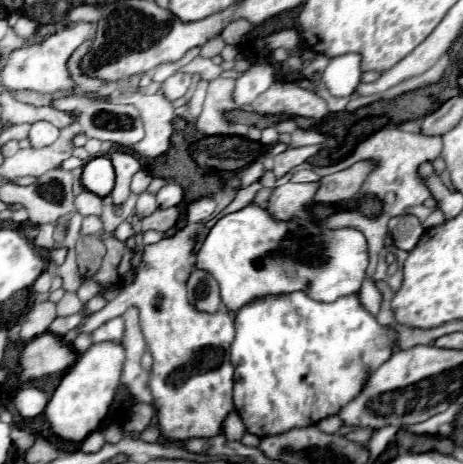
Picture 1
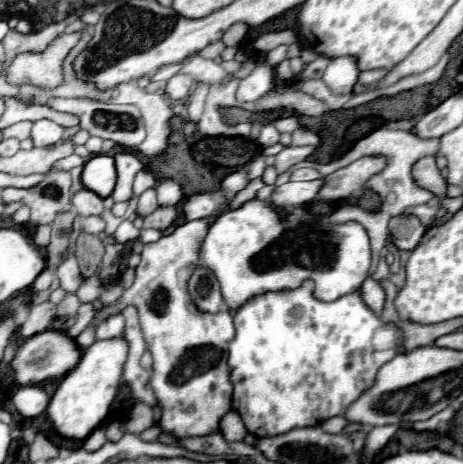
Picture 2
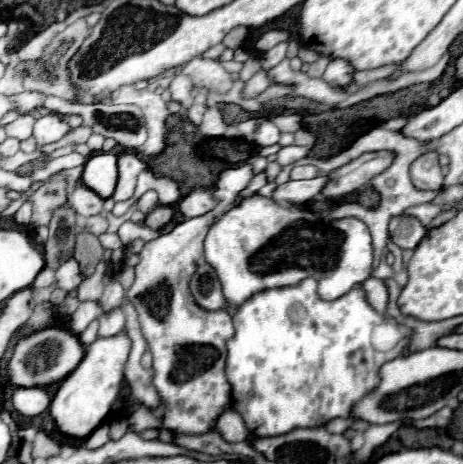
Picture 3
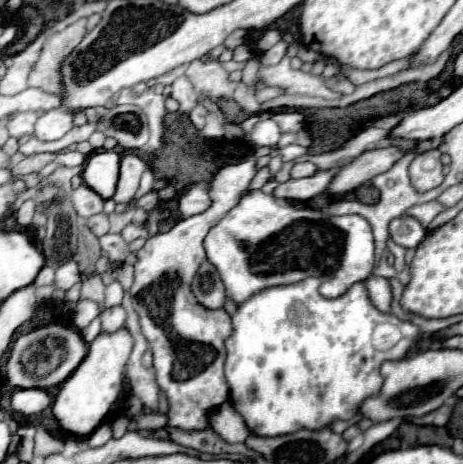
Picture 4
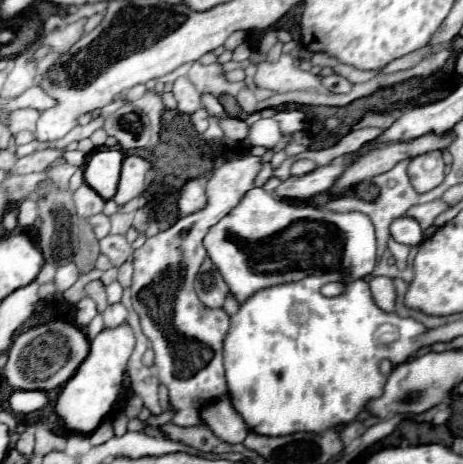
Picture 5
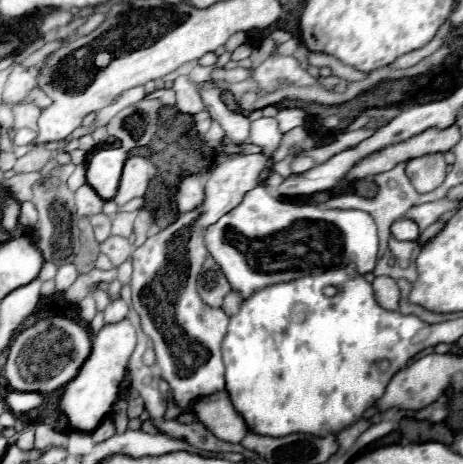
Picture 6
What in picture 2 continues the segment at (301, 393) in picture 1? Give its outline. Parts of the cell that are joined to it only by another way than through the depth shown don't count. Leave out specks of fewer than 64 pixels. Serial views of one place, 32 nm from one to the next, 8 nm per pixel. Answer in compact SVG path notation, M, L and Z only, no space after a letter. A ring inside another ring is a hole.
M308 280L296 290L254 296L234 316L236 336L230 342L228 356L228 364L232 368L230 378L234 384L232 406L240 408L236 412L240 412L248 432L258 438L278 436L292 428L316 426L320 424L320 420L340 416L350 402L354 402L364 390L372 386L378 368L384 362L392 360L400 348L400 330L396 328L396 348L392 346L392 338L388 338L384 350L376 346L376 334L380 332L382 322L372 310L366 308L360 292L346 294L334 302L322 302L312 296L312 288L314 284L312 280Z

